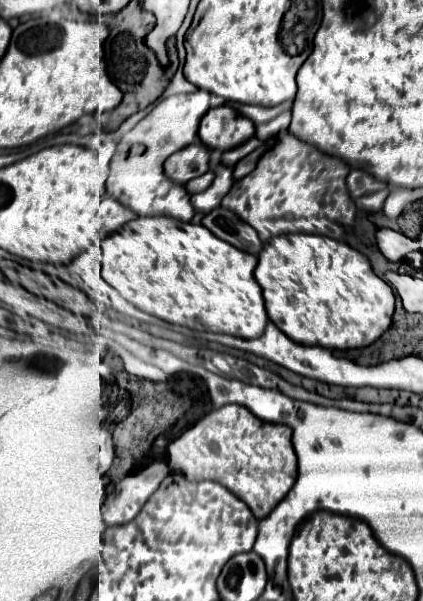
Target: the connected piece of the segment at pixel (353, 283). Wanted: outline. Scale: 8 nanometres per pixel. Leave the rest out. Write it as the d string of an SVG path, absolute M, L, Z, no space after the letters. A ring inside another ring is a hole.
M289 233L265 243L255 279L263 289L269 319L293 341L327 349L359 349L375 343L391 325L395 297L357 249L309 233Z

